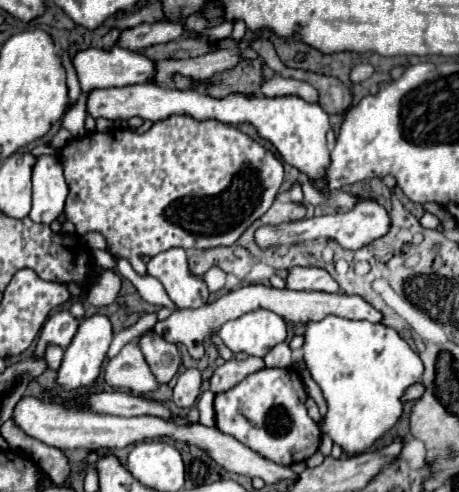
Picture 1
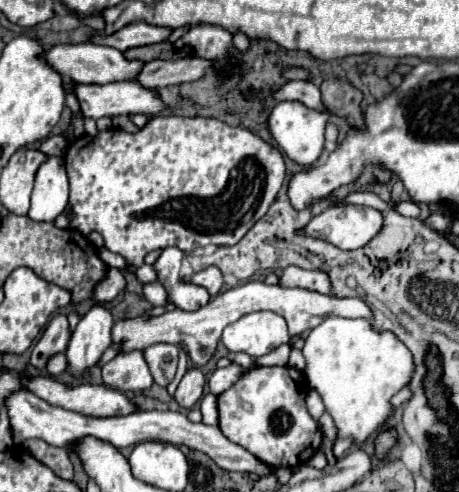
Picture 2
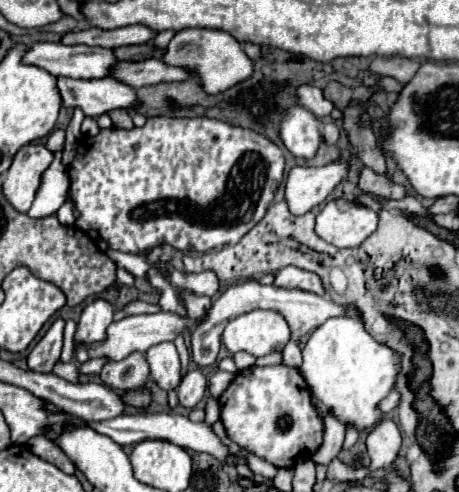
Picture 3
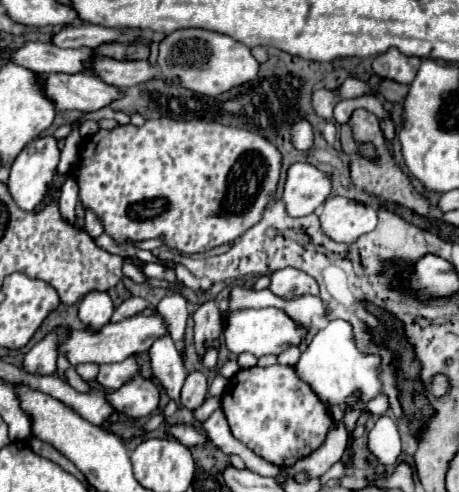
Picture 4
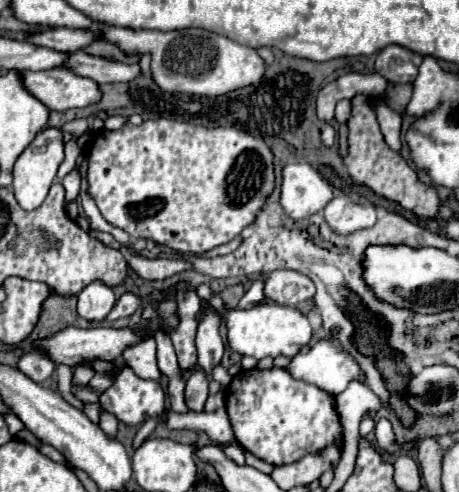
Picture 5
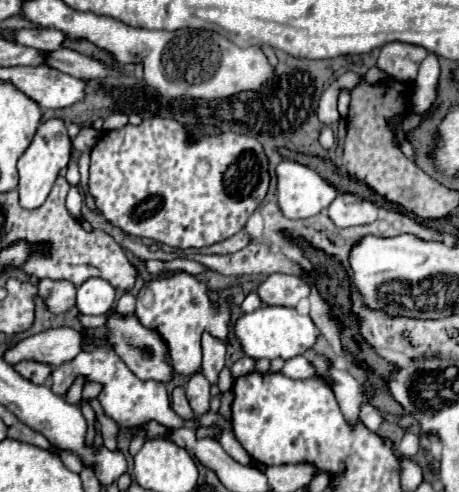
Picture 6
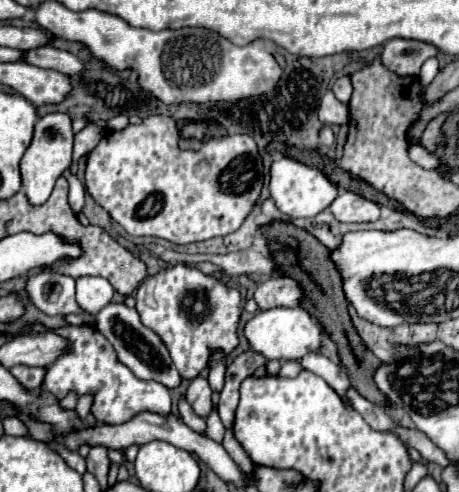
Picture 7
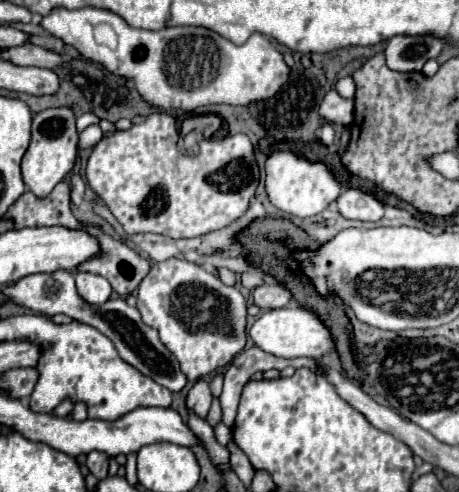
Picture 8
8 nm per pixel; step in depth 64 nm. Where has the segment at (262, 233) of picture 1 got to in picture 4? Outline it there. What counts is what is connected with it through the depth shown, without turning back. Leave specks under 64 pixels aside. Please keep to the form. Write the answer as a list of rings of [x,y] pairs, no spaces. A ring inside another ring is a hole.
[[[342,196],[328,198],[320,214],[322,230],[336,242],[352,242],[376,228],[376,210]]]

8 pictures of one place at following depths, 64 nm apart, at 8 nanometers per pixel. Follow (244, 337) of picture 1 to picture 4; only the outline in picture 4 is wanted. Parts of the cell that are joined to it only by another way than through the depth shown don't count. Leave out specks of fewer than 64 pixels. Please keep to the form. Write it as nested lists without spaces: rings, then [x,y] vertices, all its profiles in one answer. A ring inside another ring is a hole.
[[[226,300],[218,302],[218,308],[222,310],[222,314],[226,316],[226,326],[224,326],[224,342],[228,346],[230,352],[234,354],[242,354],[242,352],[250,352],[256,358],[266,356],[266,354],[280,354],[284,350],[288,350],[290,346],[300,346],[300,342],[306,338],[308,328],[300,326],[298,322],[294,322],[284,310],[280,308],[248,308],[248,310],[230,310]]]

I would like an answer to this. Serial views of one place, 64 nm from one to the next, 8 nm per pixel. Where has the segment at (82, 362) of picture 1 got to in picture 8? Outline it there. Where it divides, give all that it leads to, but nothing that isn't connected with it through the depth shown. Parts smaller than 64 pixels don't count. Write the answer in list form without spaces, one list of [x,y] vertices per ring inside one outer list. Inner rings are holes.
[[[76,272],[76,288],[78,288],[80,296],[84,296],[84,300],[88,300],[90,304],[102,304],[112,294],[110,282],[102,276],[90,274],[90,272]]]

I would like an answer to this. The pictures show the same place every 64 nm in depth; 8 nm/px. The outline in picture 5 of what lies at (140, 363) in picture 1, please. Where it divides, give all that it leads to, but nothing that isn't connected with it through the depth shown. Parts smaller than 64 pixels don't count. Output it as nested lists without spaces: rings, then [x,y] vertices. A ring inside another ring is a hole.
[[[96,374],[96,376],[90,380],[88,386],[90,386],[94,392],[100,394],[100,392],[104,392],[106,388],[110,388],[110,384],[112,384],[112,380],[110,380],[106,374]]]

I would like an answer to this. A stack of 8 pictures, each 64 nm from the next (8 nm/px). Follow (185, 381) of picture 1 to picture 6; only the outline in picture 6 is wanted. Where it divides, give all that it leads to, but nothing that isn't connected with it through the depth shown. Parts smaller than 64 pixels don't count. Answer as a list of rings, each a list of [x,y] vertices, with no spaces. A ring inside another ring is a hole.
[[[200,372],[190,378],[186,386],[186,396],[196,416],[204,416],[210,410],[210,384]]]

